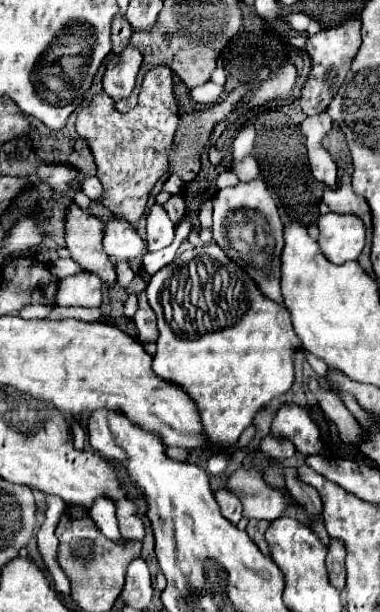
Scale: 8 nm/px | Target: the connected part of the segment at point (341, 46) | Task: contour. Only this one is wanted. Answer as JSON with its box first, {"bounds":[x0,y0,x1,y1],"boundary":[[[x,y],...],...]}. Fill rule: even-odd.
{"bounds":[299,19,361,115],"boundary":[[[351,19],[339,27],[331,27],[331,29],[323,29],[311,37],[307,37],[307,53],[311,57],[311,73],[309,79],[301,91],[299,103],[305,115],[317,115],[323,113],[327,109],[327,105],[331,103],[331,99],[337,95],[339,87],[345,81],[345,75],[351,69],[351,61],[357,55],[361,45],[361,21],[359,19]]]}

